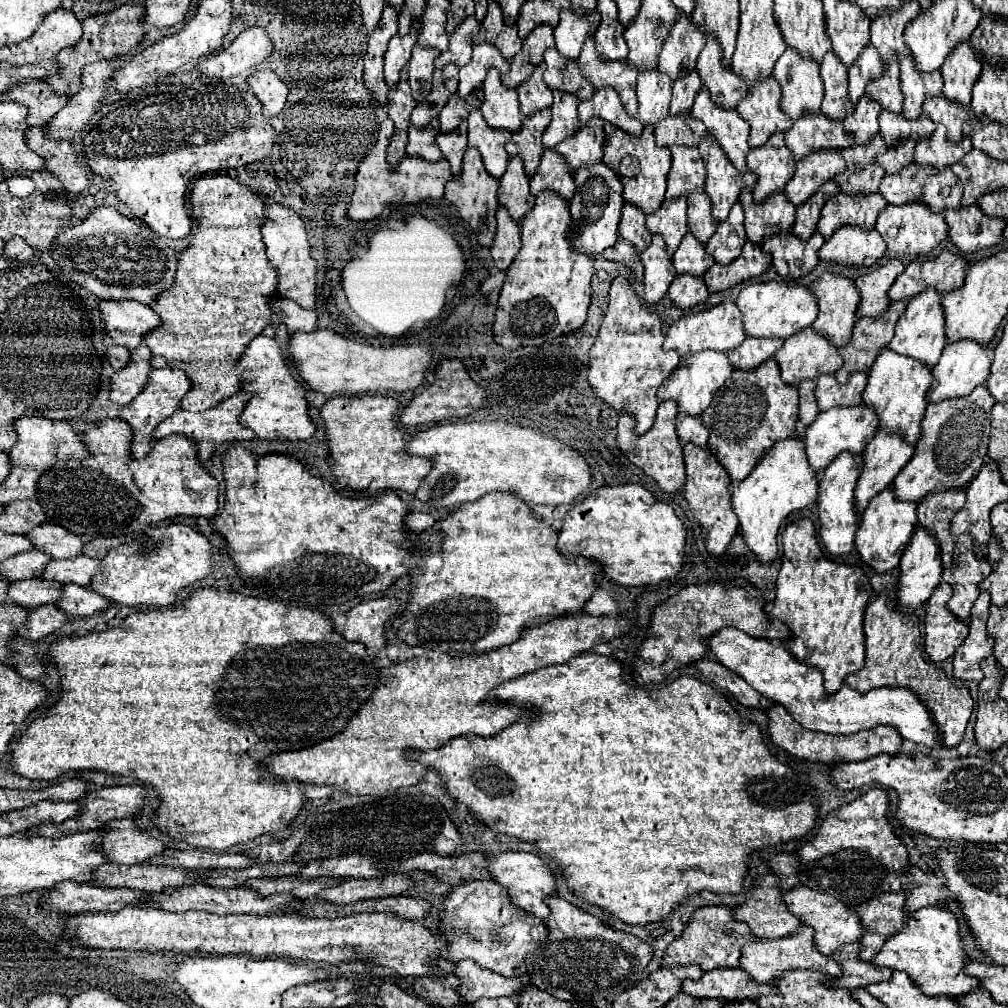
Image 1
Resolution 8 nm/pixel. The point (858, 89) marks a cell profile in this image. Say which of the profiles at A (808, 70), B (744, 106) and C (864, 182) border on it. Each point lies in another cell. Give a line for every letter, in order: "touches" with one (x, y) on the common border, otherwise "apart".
A: apart
B: apart
C: apart

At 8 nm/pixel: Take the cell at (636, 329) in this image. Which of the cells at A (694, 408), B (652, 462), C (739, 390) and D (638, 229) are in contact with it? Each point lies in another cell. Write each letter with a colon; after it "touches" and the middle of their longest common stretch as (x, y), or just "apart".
A: touches (664, 380)
B: touches (635, 423)
C: apart
D: apart

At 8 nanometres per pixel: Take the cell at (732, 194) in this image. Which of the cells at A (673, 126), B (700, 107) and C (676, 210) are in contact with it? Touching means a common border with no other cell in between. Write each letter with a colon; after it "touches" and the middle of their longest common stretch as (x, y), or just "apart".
A: touches (701, 138)
B: touches (724, 152)
C: apart

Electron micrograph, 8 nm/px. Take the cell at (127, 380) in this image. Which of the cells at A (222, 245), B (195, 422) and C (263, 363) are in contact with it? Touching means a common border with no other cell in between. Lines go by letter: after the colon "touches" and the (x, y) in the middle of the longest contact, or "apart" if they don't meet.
A: touches (151, 354)
B: apart
C: apart

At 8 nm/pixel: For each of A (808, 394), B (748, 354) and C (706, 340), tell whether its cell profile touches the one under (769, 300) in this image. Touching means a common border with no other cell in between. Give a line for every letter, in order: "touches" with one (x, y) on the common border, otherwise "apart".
A: apart
B: touches (765, 336)
C: touches (742, 316)

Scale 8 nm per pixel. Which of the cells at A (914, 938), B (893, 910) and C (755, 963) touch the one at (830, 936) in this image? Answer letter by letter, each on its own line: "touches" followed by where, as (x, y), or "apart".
A: apart
B: touches (860, 921)
C: touches (814, 941)

